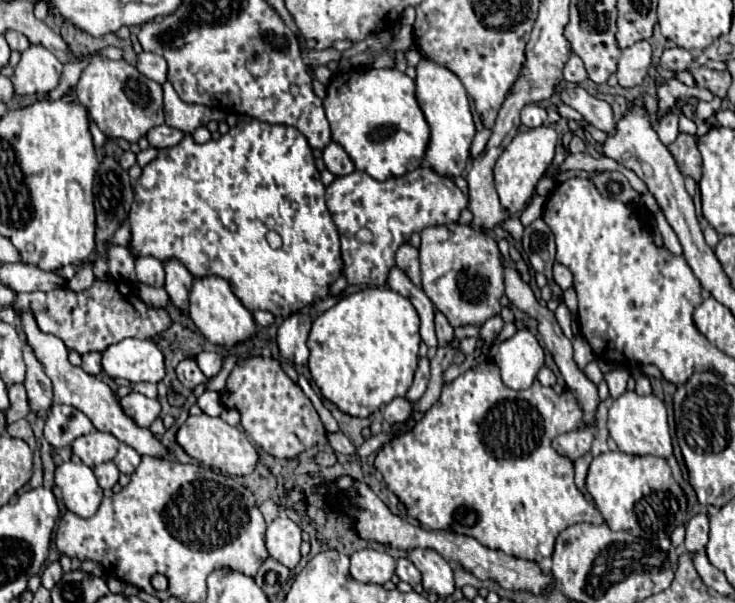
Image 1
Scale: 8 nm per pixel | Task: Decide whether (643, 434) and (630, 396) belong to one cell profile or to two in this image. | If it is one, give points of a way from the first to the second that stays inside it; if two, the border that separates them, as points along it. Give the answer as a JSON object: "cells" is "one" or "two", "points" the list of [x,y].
{"cells":"one","points":[[645,433]]}

